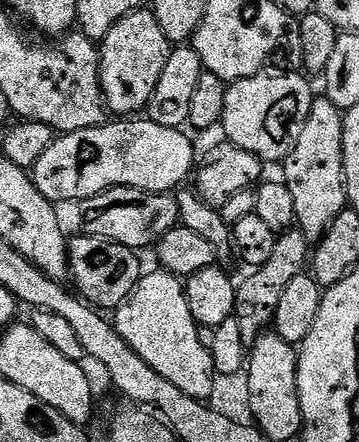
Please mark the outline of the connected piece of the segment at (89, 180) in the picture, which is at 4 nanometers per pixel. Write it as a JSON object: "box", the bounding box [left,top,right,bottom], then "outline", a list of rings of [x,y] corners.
{"box":[30,118,196,202],"outline":[[[116,118],[107,124],[57,135],[50,150],[46,150],[46,154],[42,154],[42,158],[38,158],[36,165],[30,169],[30,175],[34,186],[38,186],[40,193],[53,202],[89,200],[102,194],[107,188],[137,188],[143,192],[171,193],[179,189],[183,185],[180,183],[188,175],[189,179],[194,172],[192,159],[196,152],[186,133],[179,128],[160,126],[158,122],[147,118]]]}

